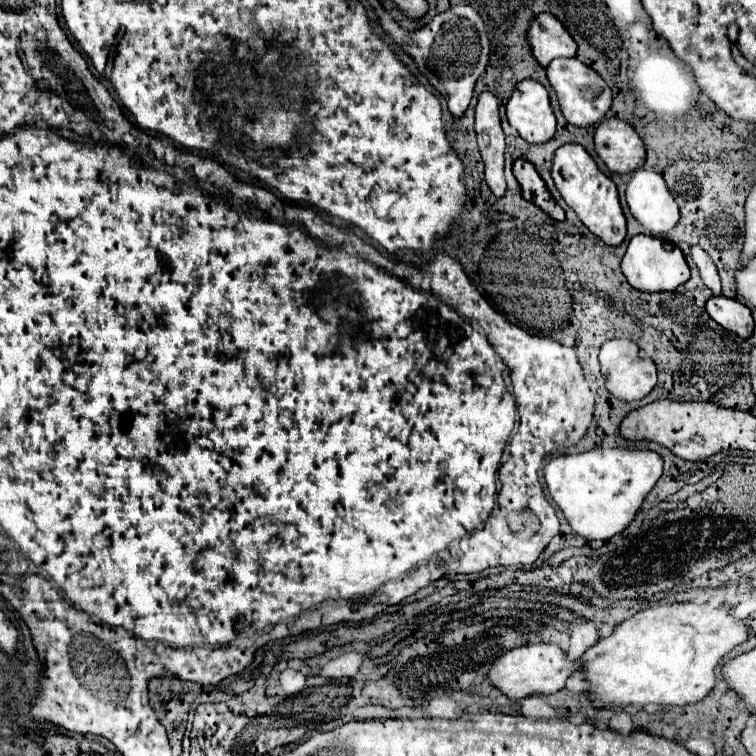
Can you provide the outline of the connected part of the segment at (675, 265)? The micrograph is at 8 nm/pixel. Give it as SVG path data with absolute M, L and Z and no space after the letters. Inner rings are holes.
M636 235L630 239L628 251L622 259L622 271L628 283L638 291L674 291L690 279L690 267L682 251L662 237L650 235Z

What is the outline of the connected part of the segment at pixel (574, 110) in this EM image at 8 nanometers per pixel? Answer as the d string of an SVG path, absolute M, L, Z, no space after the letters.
M554 59L546 67L546 73L548 73L550 85L558 93L558 101L568 123L576 127L590 127L604 119L604 115L612 105L612 89L596 71L588 69L588 65L584 65L578 59Z

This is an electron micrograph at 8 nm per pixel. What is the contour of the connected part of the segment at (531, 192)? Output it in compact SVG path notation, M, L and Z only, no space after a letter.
M516 159L512 171L514 171L514 177L518 179L518 183L522 187L522 197L526 201L532 201L536 207L540 207L552 219L564 221L564 209L552 199L546 183L542 181L542 177L538 175L538 171L534 169L534 165L530 161Z

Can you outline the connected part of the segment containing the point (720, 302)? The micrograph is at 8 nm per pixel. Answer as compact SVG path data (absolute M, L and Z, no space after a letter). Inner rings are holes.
M712 297L706 303L708 315L724 329L736 333L740 339L748 339L754 331L754 319L746 305L728 297Z

